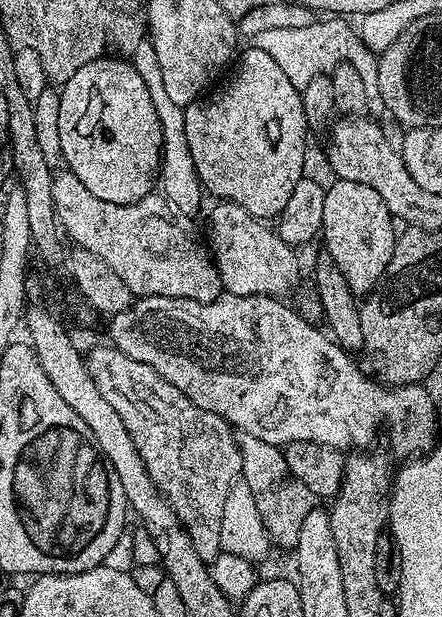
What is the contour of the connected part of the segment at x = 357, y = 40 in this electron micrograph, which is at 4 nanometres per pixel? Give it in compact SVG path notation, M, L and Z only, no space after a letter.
M324 17L311 21L304 27L287 30L265 30L250 39L251 46L267 52L279 64L284 75L291 80L299 91L305 88L318 76L327 76L340 65L349 65L359 72L364 79L364 88L371 101L380 99L378 57L368 47L365 47L359 30L354 28L342 17Z

